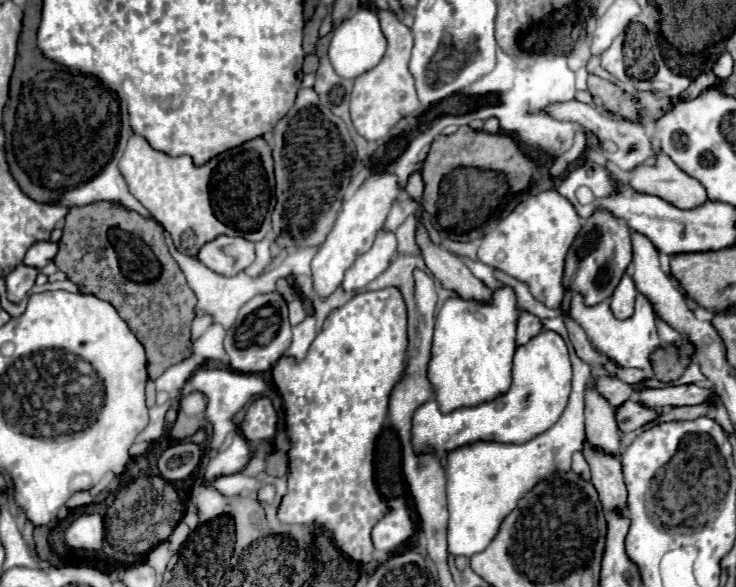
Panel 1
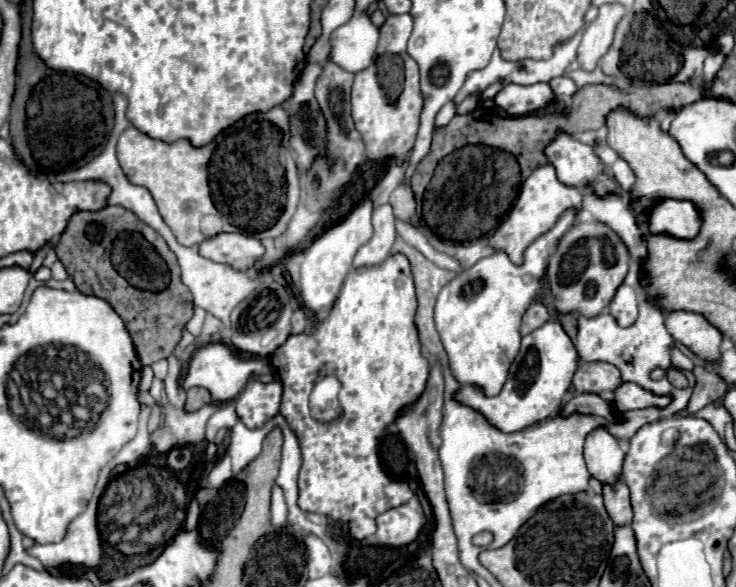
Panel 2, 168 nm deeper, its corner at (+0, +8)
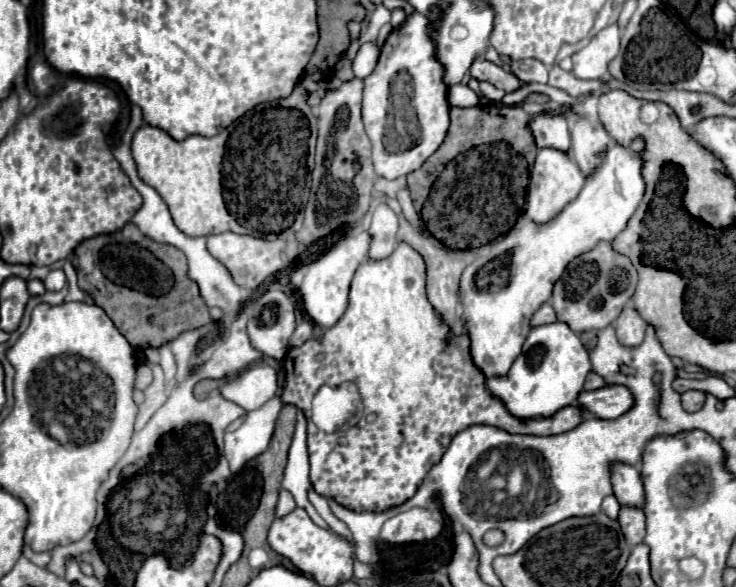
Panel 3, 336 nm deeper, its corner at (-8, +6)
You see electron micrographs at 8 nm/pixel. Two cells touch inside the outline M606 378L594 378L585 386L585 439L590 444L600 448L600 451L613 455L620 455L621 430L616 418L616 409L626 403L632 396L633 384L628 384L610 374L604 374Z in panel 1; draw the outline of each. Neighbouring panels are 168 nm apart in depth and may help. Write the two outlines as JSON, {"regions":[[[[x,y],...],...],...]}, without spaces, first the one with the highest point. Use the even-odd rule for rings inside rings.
{"regions":[[[[604,374],[606,378],[594,378],[597,392],[600,392],[604,399],[614,408],[620,408],[620,405],[626,403],[632,396],[633,384],[628,384],[610,374]]],[[[593,380],[585,386],[585,439],[600,451],[620,455],[621,430],[614,409],[604,396],[597,392]]]]}

